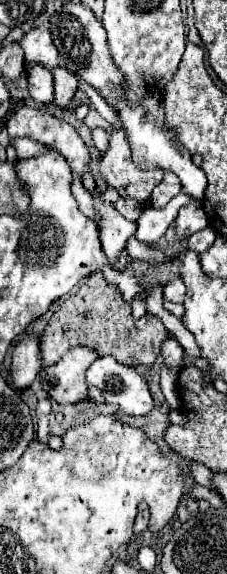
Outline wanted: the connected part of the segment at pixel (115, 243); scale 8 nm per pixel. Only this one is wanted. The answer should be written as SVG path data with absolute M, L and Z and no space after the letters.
M90 191L92 199L94 199L94 211L98 217L98 229L100 229L100 239L102 239L102 247L106 251L106 255L110 257L110 261L116 261L118 255L124 249L126 239L130 237L130 233L134 233L134 221L124 219L110 201L102 201L100 195L96 191Z

